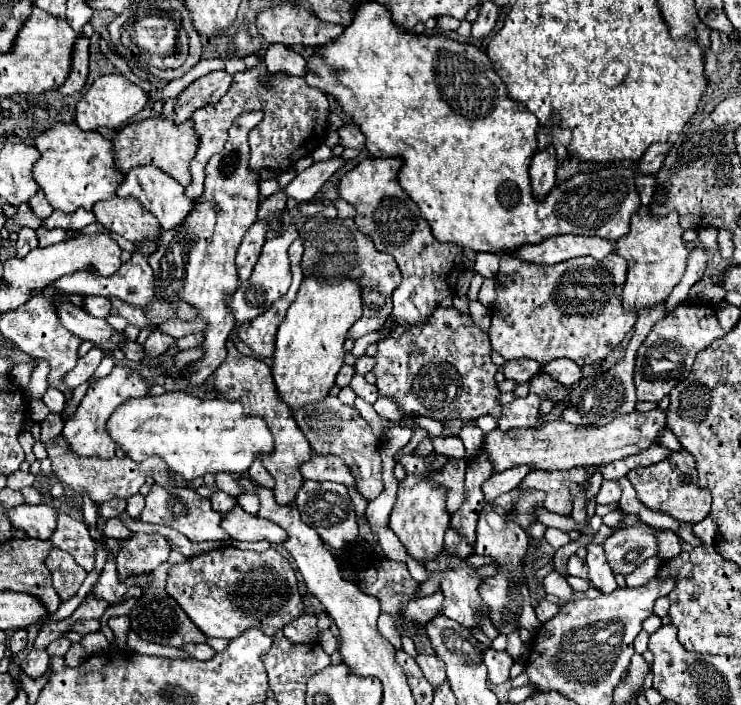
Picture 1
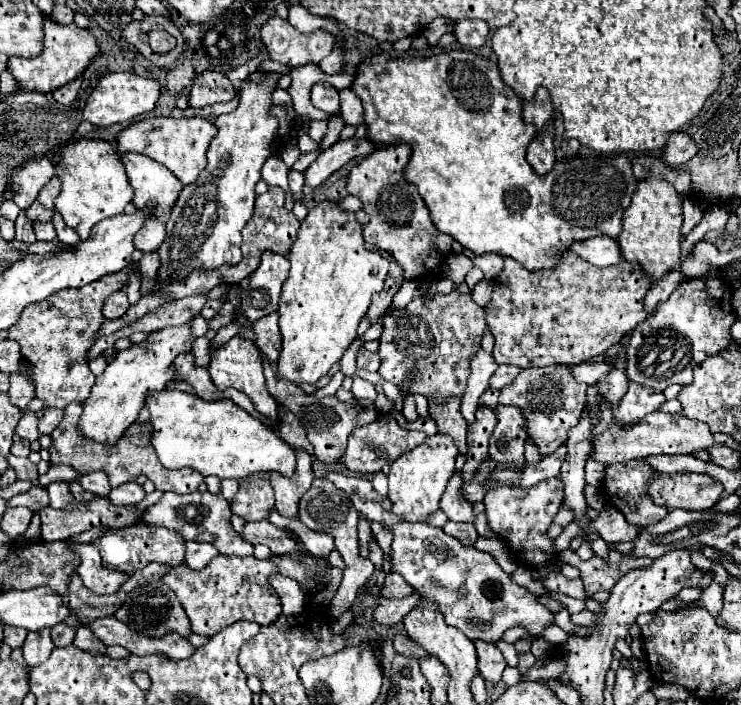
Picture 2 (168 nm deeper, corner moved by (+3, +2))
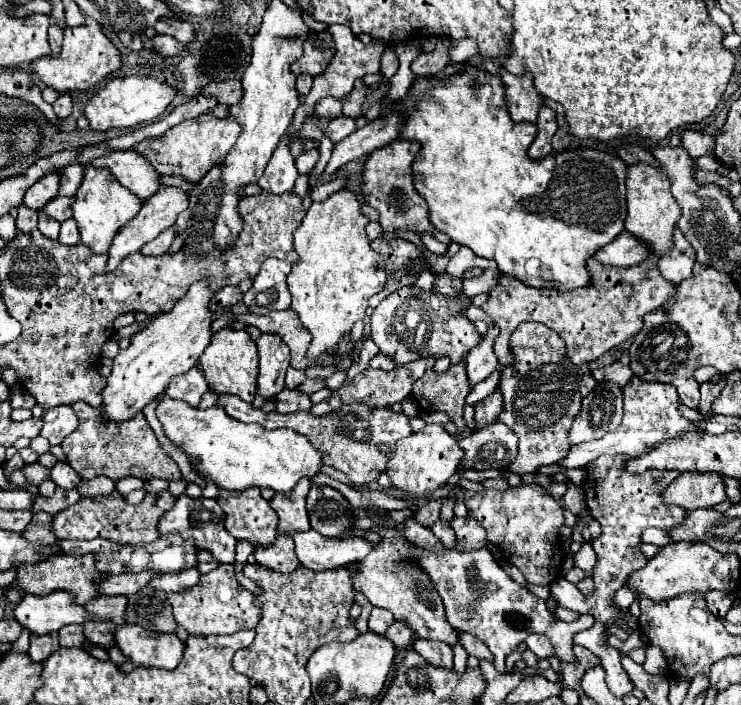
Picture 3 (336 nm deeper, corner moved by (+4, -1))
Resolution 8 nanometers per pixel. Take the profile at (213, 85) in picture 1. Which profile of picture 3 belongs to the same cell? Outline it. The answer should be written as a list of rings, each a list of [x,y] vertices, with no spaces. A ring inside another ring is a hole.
[[[227,80],[227,82],[217,82],[217,84],[209,84],[201,90],[201,94],[205,98],[215,98],[217,104],[227,104],[233,106],[239,102],[239,98],[243,98],[243,88],[239,80]]]

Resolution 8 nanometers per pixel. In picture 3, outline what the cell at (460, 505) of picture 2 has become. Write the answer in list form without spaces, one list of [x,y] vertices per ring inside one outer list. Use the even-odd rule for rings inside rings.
[[[455,516],[451,520],[451,528],[455,530],[459,544],[457,550],[475,550],[475,548],[483,548],[483,544],[487,542],[485,530],[483,526],[479,526],[479,522],[475,522],[475,518],[467,516],[467,518],[459,518]]]

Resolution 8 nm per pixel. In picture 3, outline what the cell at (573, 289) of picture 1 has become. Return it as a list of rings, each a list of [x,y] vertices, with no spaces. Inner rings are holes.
[[[591,258],[591,260],[587,260],[587,272],[589,272],[591,284],[571,290],[571,292],[561,292],[555,288],[531,288],[525,282],[519,282],[517,278],[511,278],[505,274],[499,278],[499,284],[489,292],[489,298],[481,308],[499,326],[499,338],[495,340],[495,356],[499,358],[501,366],[509,366],[515,360],[515,358],[511,358],[509,338],[521,322],[533,320],[533,322],[541,322],[541,324],[549,326],[553,332],[557,332],[563,338],[565,348],[567,348],[567,358],[571,358],[571,362],[575,362],[575,364],[585,364],[585,362],[597,360],[607,350],[611,350],[611,348],[619,346],[621,342],[625,342],[627,338],[635,336],[643,326],[643,316],[651,310],[657,310],[659,306],[663,306],[663,302],[667,302],[675,296],[675,286],[659,274],[655,260],[649,260],[649,258],[631,268],[605,266],[601,262],[595,262],[595,258]]]

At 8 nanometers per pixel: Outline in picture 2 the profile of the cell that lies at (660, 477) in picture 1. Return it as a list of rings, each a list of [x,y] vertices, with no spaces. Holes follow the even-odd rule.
[[[706,473],[660,475],[650,483],[650,497],[668,509],[708,511],[724,493],[724,487]]]

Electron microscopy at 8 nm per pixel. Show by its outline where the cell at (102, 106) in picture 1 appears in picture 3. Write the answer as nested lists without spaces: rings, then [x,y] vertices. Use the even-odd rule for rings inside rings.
[[[127,76],[113,78],[103,88],[99,88],[93,98],[85,106],[85,118],[89,120],[93,130],[109,130],[109,128],[131,128],[139,124],[149,124],[159,118],[165,108],[171,104],[175,96],[175,88],[167,86],[155,78],[145,76]]]

